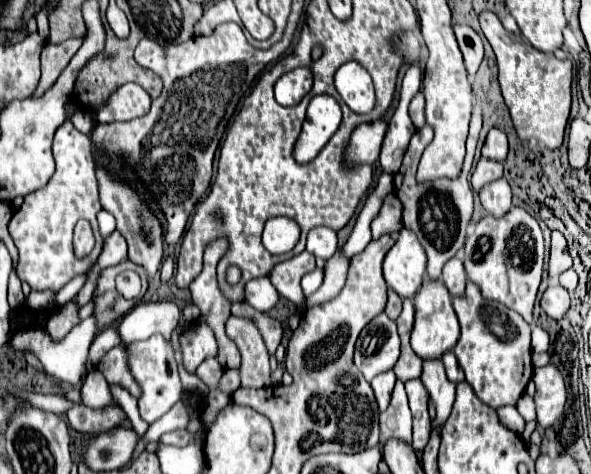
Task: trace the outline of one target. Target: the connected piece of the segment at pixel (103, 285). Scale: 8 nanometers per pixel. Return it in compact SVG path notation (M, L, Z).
M124 260L118 266L106 268L98 280L98 288L94 292L94 302L96 302L96 310L94 316L98 320L98 328L104 330L112 324L116 324L124 314L130 312L130 308L138 302L138 300L124 300L124 296L116 290L116 276L124 270L136 270L142 278L142 294L146 294L148 290L148 274L142 266L134 264L132 260Z

